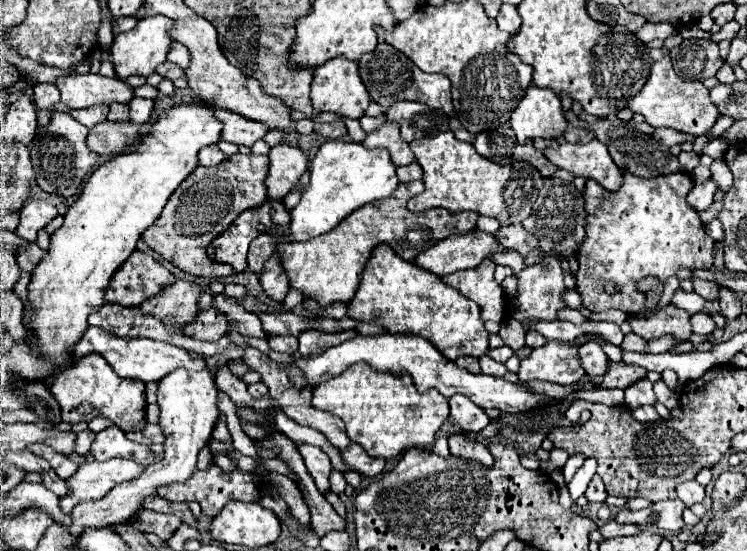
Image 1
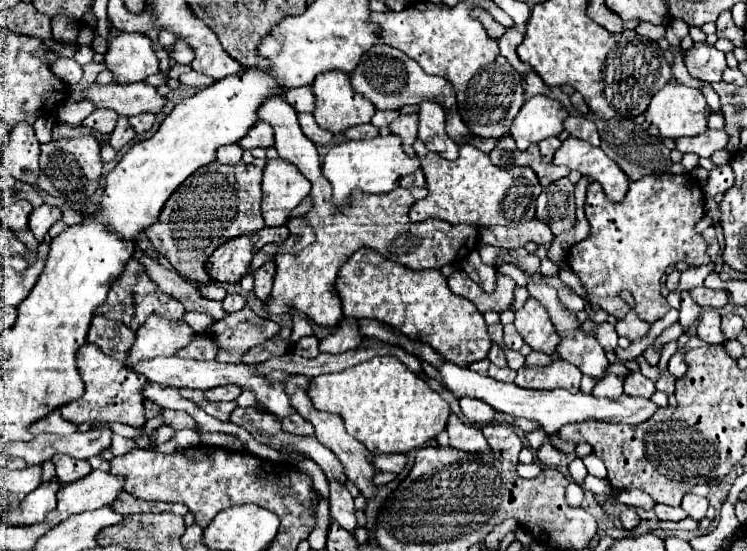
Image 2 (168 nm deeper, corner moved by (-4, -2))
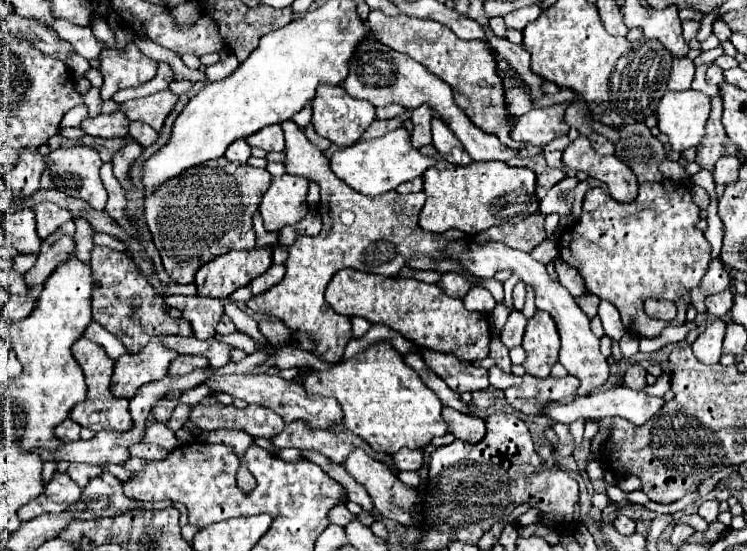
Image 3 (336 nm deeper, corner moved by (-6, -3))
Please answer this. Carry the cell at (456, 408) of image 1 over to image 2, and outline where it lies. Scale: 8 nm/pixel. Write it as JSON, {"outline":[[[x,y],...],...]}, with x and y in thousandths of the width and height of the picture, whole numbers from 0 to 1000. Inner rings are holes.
{"outline":[[[616,722],[616,740],[618,740],[621,755],[643,777],[664,762],[664,744],[637,722]]]}

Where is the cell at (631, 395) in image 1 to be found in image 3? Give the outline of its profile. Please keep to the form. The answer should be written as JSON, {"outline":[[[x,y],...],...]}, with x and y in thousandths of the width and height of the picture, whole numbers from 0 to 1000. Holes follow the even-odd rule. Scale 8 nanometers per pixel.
{"outline":[[[846,662],[841,666],[835,681],[835,699],[843,706],[862,706],[865,699],[865,670],[859,662]]]}

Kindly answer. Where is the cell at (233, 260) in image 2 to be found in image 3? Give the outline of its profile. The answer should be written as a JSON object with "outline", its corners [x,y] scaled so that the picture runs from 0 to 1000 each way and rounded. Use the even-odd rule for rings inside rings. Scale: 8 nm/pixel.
{"outline":[[[361,452],[337,456],[305,456],[276,477],[262,495],[262,525],[268,539],[303,543],[316,525],[335,517],[337,506],[348,503],[364,481]]]}

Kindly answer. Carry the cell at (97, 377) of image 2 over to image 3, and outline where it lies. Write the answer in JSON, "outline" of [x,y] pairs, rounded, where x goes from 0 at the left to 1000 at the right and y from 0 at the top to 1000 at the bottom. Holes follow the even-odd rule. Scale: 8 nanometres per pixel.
{"outline":[[[107,612],[99,626],[96,626],[96,644],[104,655],[104,662],[110,666],[112,681],[115,681],[115,699],[118,699],[118,721],[115,728],[104,731],[96,739],[94,746],[94,760],[99,768],[104,768],[107,775],[118,775],[123,782],[137,782],[137,779],[147,779],[147,782],[158,782],[166,786],[171,779],[177,779],[177,757],[171,746],[171,728],[169,724],[155,724],[147,713],[147,684],[153,673],[153,655],[142,644],[139,630]]]}

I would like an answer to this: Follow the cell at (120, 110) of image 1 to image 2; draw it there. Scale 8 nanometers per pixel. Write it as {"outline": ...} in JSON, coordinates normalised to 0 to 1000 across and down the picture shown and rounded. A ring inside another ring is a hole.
{"outline":[[[161,211],[158,221],[155,221],[153,240],[150,240],[147,250],[145,250],[145,258],[150,261],[150,269],[161,272],[161,269],[169,265],[179,247],[182,247],[182,240],[179,240],[179,232],[171,225],[171,214],[169,214],[169,211]]]}

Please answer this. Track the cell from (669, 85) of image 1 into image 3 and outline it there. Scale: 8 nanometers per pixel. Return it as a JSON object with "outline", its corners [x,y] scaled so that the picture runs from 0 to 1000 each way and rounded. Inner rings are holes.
{"outline":[[[921,162],[921,165],[892,165],[892,172],[886,176],[884,191],[881,191],[881,234],[894,245],[897,252],[897,267],[908,278],[932,267],[937,260],[937,252],[942,249],[942,227],[948,220],[950,209],[950,176]]]}

